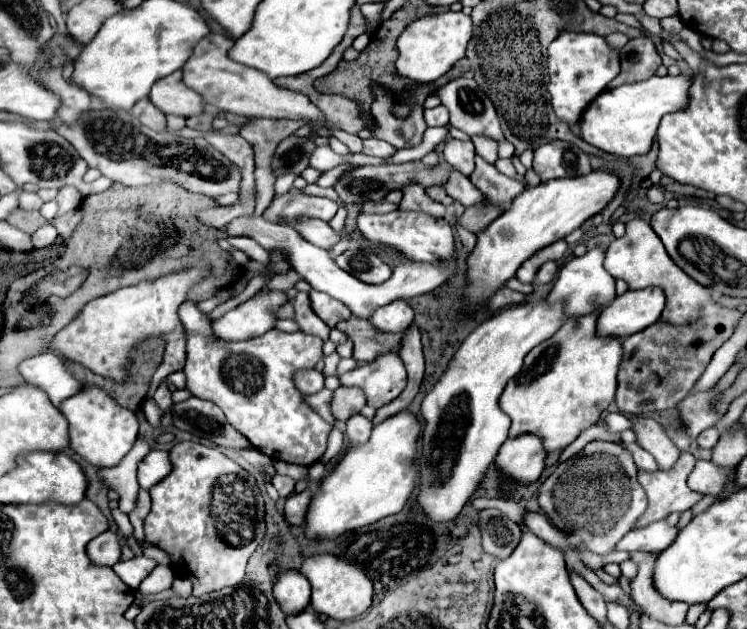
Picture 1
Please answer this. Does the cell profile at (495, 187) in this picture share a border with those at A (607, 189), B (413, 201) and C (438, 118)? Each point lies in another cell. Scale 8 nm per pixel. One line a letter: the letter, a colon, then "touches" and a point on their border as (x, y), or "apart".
A: touches (514, 199)
B: apart
C: apart

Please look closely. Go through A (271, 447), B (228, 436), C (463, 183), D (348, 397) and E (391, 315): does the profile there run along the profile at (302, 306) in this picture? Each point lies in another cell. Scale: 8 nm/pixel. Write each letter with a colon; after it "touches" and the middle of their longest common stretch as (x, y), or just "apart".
A: touches (312, 334)
B: apart
C: apart
D: apart
E: apart

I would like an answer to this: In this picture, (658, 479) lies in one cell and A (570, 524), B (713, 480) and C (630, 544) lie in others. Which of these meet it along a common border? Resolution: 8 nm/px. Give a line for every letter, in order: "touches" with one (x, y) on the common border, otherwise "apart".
A: touches (645, 495)
B: touches (687, 480)
C: touches (651, 522)

